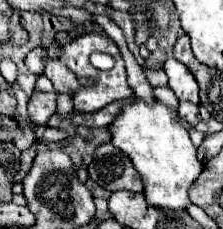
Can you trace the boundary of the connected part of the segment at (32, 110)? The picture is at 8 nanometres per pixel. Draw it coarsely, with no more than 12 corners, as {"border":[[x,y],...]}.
{"border":[[33,92],[29,118],[45,126],[57,110],[57,92]]}

